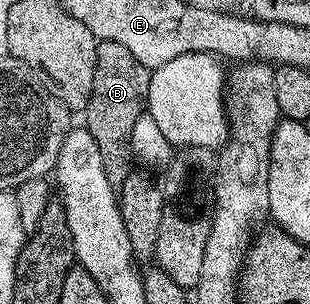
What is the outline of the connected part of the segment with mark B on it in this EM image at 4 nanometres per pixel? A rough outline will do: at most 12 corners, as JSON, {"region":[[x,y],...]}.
{"region":[[98,41],[83,111],[115,188],[131,173],[132,129],[150,71],[123,44]]}

